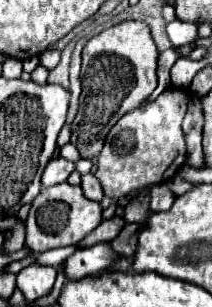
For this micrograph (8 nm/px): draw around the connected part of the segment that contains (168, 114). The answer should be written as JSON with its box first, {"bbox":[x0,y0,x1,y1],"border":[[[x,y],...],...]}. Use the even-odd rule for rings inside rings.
{"bbox":[97,86,193,198],"border":[[[169,86],[153,102],[143,102],[139,108],[127,112],[107,134],[105,146],[97,158],[99,182],[105,194],[123,198],[133,190],[149,188],[153,184],[169,182],[177,170],[187,162],[185,134],[181,122],[193,94],[189,90]]]}

